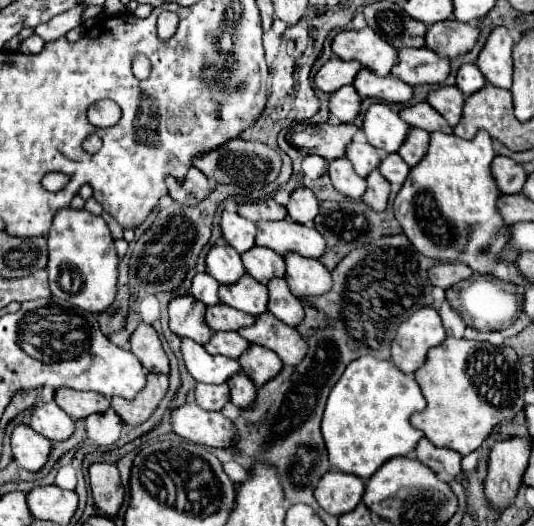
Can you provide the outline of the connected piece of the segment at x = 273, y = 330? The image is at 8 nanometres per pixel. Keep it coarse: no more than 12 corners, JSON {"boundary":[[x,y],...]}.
{"boundary":[[270,312],[240,336],[296,366],[308,350],[296,328]]}

